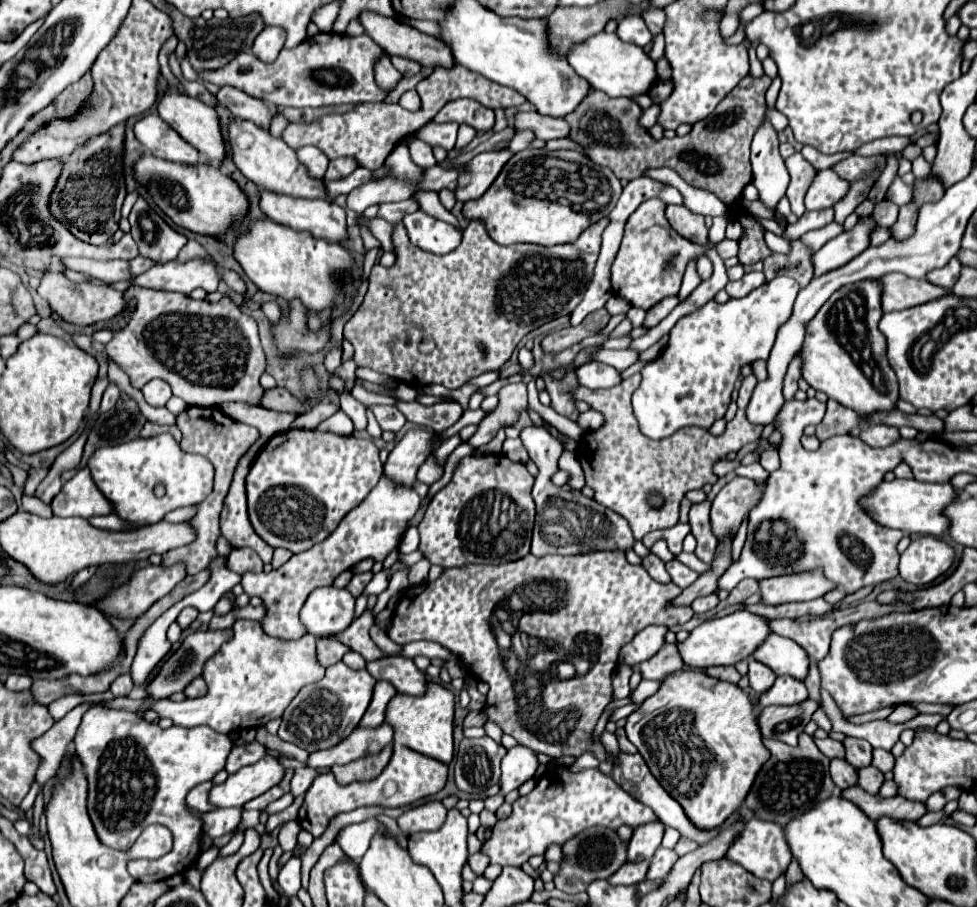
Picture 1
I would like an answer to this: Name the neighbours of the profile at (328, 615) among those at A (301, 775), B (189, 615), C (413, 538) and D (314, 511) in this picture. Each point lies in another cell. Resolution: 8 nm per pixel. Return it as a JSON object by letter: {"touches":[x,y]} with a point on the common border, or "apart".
{"A":"apart","B":"apart","C":"apart","D":"apart"}

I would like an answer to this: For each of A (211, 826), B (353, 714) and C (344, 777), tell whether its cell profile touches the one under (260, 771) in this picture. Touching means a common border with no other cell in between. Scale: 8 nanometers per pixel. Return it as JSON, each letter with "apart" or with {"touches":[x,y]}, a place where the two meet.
{"A":{"touches":[230,807]},"B":"apart","C":"apart"}

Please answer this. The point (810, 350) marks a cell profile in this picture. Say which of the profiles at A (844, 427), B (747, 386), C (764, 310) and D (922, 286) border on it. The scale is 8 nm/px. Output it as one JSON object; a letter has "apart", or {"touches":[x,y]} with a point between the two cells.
{"A":{"touches":[847,407]},"B":"apart","C":"apart","D":{"touches":[882,295]}}

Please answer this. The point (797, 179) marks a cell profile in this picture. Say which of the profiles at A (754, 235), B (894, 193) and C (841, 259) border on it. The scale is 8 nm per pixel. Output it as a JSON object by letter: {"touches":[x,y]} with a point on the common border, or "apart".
{"A":"apart","B":"apart","C":"apart"}

